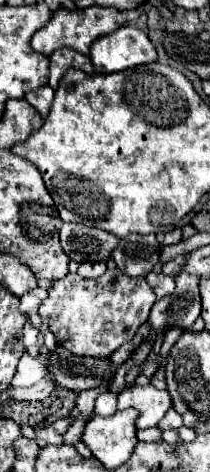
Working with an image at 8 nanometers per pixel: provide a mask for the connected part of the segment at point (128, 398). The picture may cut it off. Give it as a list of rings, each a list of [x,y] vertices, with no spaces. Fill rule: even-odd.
[[[134,384],[118,394],[118,410],[124,408],[136,408],[140,412],[136,426],[150,428],[158,426],[158,422],[172,408],[172,396],[168,394],[168,390],[158,390],[152,384],[146,386]]]

